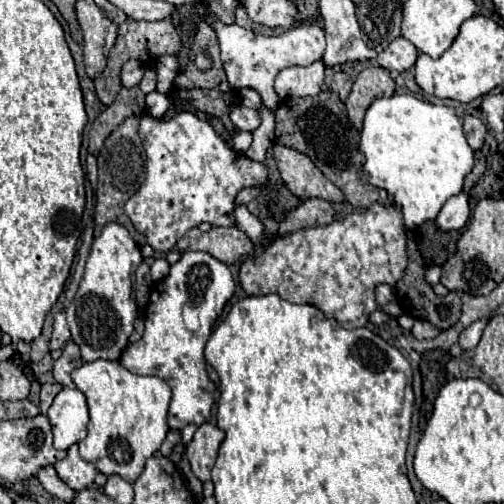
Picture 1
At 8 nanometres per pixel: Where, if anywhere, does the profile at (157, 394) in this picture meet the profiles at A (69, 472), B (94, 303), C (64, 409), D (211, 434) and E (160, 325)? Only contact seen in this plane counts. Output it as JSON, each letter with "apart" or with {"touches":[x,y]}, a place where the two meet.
{"A":{"touches":[85,459]},"B":{"touches":[102,359]},"C":{"touches":[88,412]},"D":"apart","E":{"touches":[159,378]}}

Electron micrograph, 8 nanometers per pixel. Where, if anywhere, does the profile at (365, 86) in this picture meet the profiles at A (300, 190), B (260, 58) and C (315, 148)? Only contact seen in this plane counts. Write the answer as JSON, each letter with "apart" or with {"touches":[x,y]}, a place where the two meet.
{"A":"apart","B":"apart","C":{"touches":[348,118]}}

